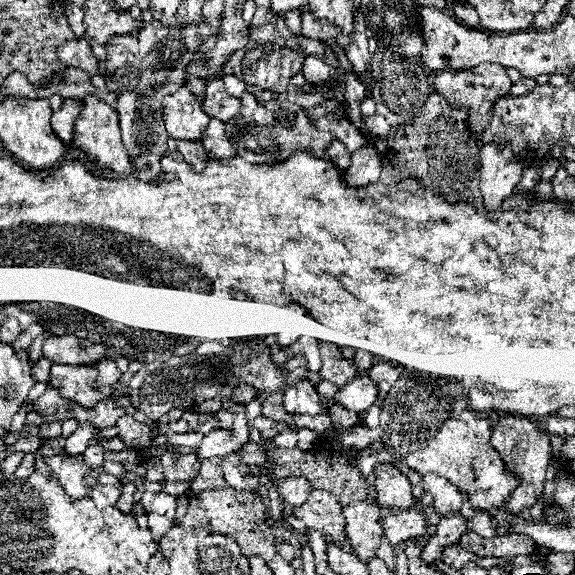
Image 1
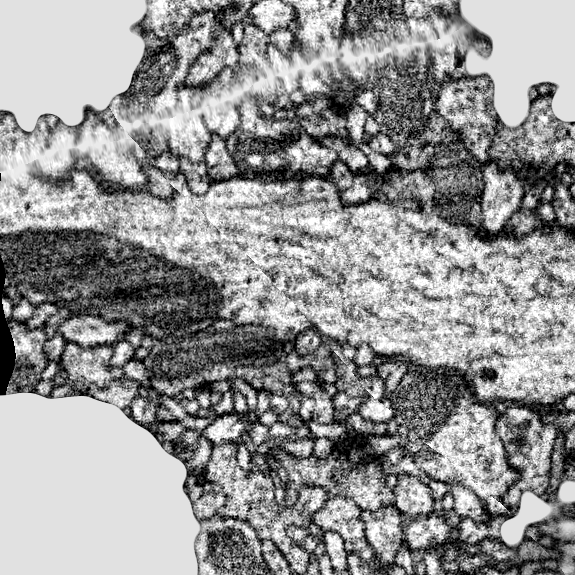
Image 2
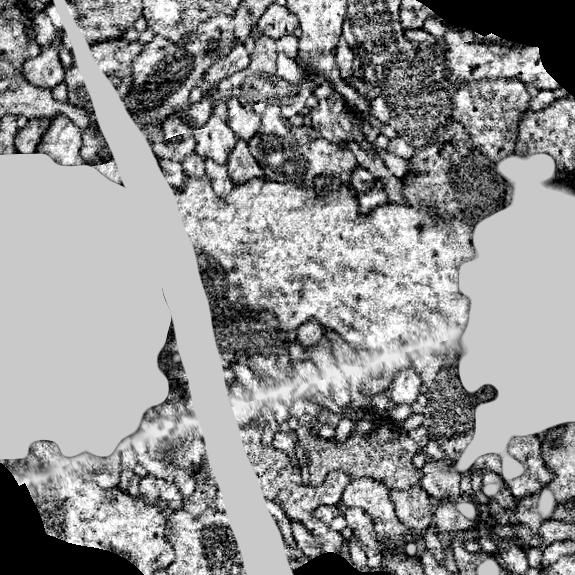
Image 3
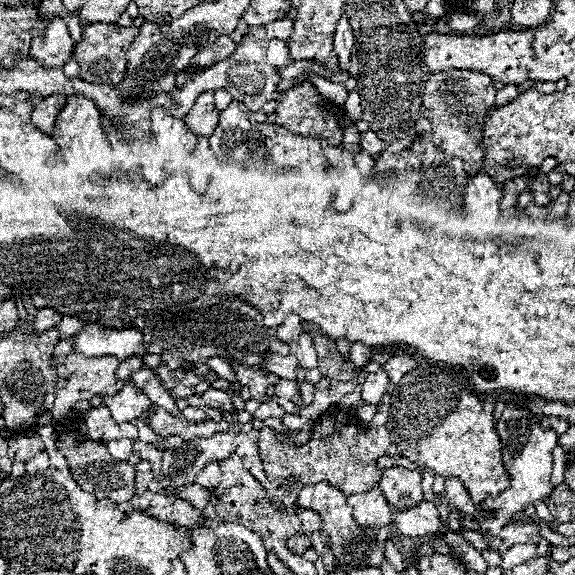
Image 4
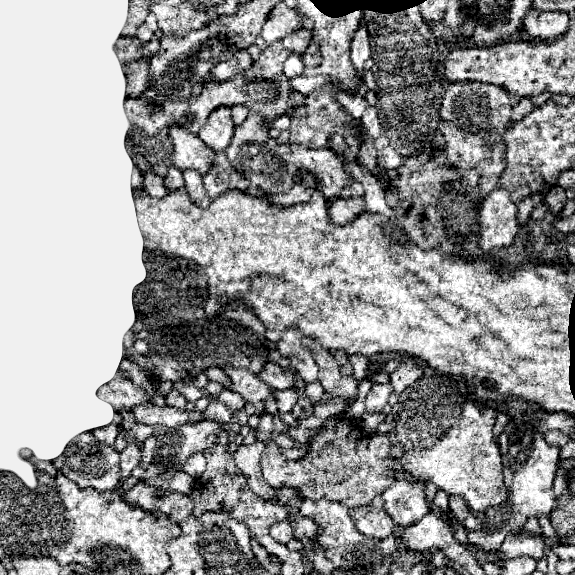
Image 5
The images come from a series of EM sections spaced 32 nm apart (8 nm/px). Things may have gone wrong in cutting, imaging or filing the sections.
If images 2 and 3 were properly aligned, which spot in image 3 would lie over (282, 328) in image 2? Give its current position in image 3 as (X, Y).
(286, 315)

